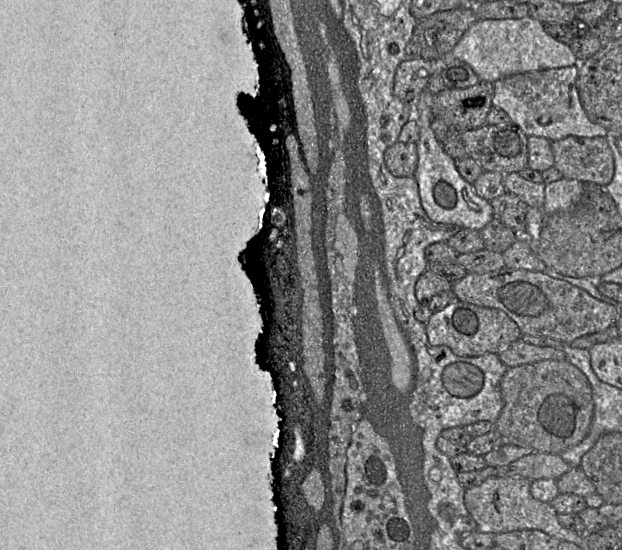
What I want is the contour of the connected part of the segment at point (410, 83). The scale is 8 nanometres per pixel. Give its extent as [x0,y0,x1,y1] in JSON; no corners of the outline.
[393,57,433,103]

